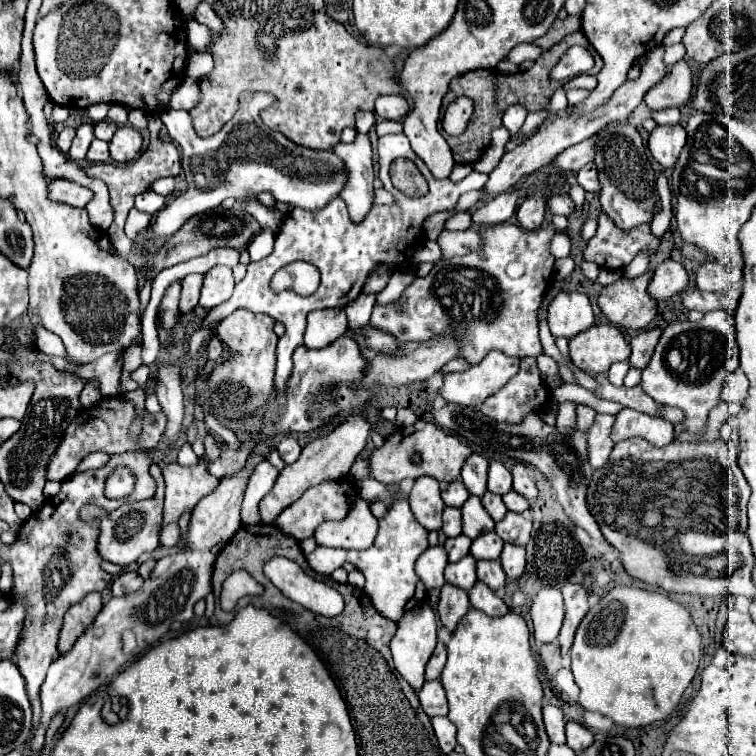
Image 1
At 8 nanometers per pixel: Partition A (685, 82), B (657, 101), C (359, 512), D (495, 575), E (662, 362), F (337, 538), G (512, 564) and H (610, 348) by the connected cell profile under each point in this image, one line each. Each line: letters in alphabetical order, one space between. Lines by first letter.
A B
C F
D
E
G
H

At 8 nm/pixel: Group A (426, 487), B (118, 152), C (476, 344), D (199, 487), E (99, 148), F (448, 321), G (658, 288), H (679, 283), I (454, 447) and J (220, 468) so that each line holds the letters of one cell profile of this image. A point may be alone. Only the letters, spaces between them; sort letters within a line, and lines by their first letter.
A
B
C F
D
E
G H
I
J

